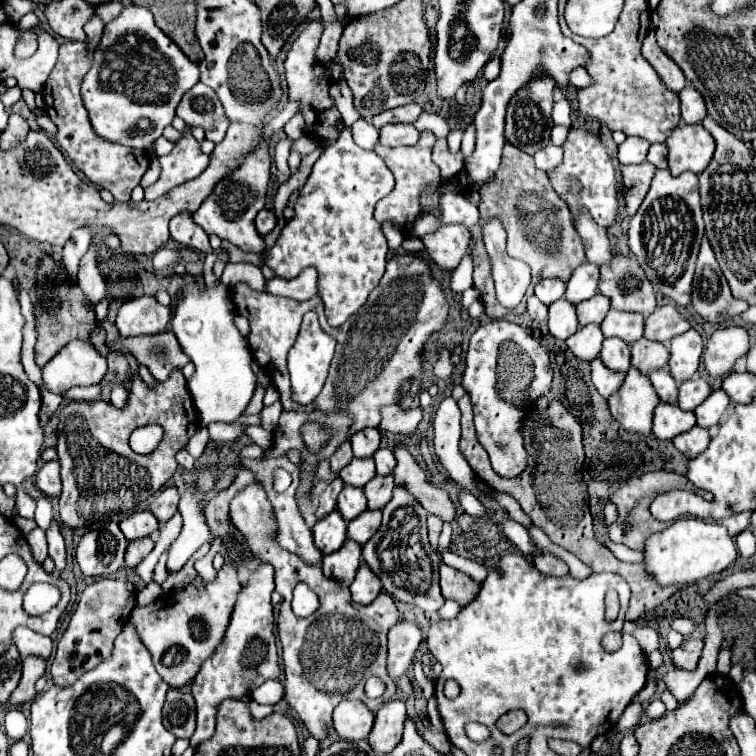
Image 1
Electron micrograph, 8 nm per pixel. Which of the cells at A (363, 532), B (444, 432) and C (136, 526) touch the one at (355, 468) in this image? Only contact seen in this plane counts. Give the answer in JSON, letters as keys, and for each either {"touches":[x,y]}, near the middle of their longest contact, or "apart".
{"A":"apart","B":"apart","C":"apart"}

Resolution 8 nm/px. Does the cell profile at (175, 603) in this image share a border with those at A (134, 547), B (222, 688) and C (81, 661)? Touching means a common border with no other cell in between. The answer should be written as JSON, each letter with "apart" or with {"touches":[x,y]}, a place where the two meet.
{"A":"apart","B":{"touches":[221,638]},"C":{"touches":[130,612]}}

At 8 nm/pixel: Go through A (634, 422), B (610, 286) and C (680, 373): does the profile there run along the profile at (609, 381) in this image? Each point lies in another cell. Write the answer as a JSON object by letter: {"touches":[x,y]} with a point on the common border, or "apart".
{"A":{"touches":[618,387]},"B":"apart","C":"apart"}

